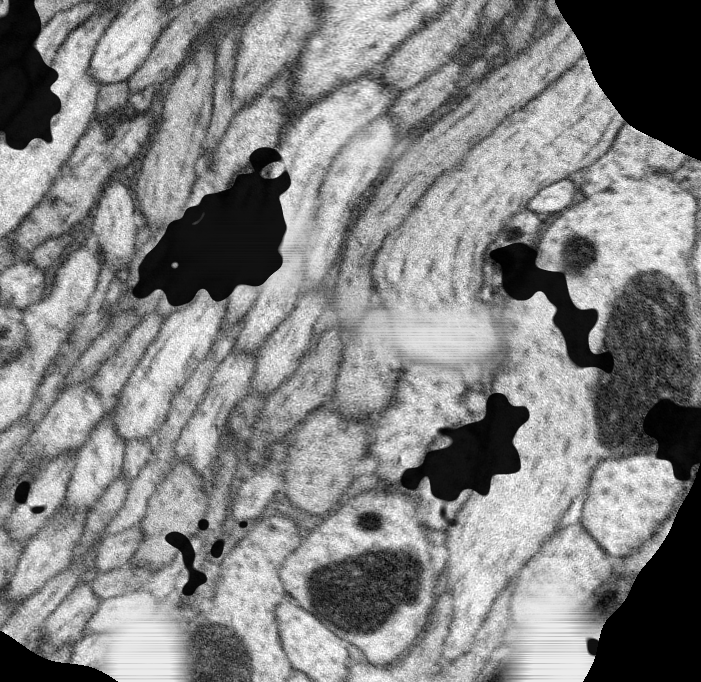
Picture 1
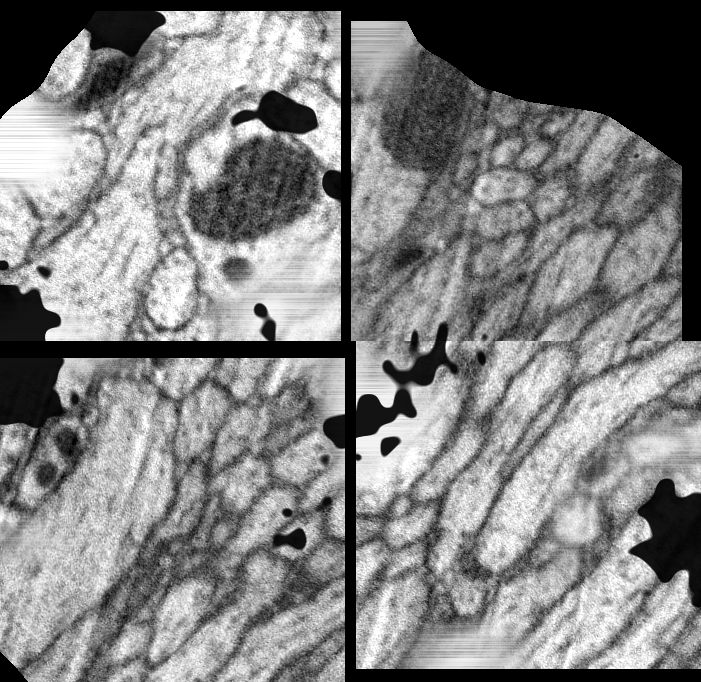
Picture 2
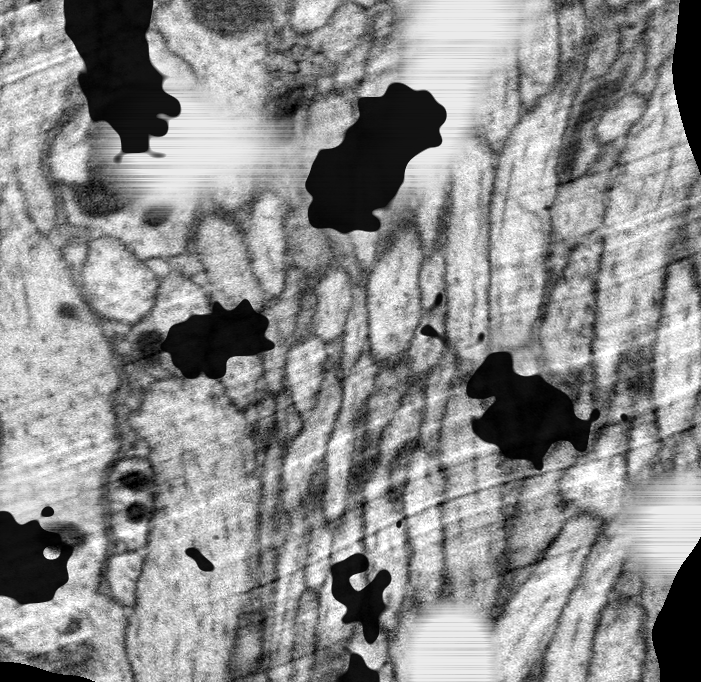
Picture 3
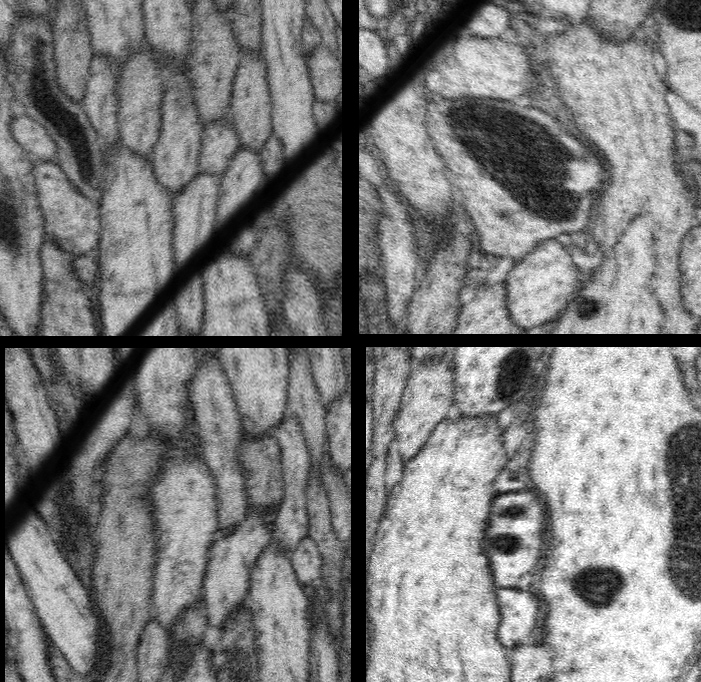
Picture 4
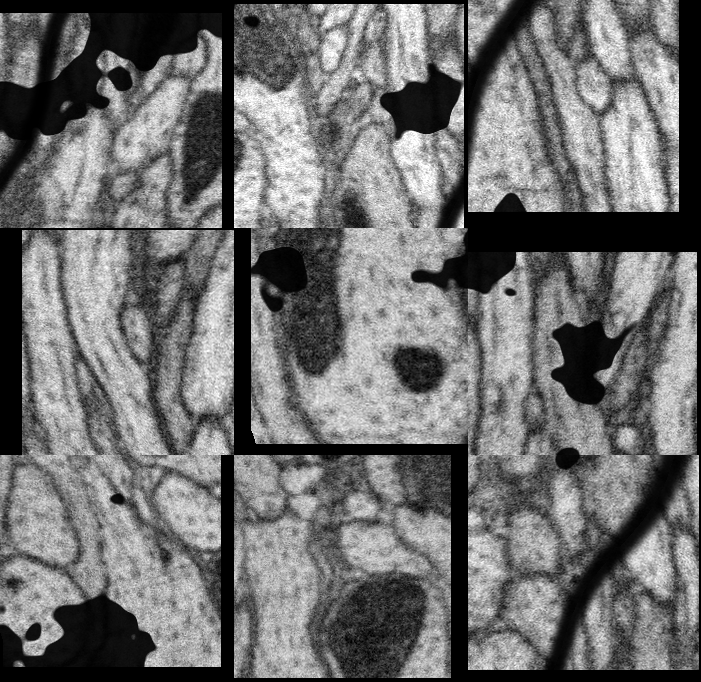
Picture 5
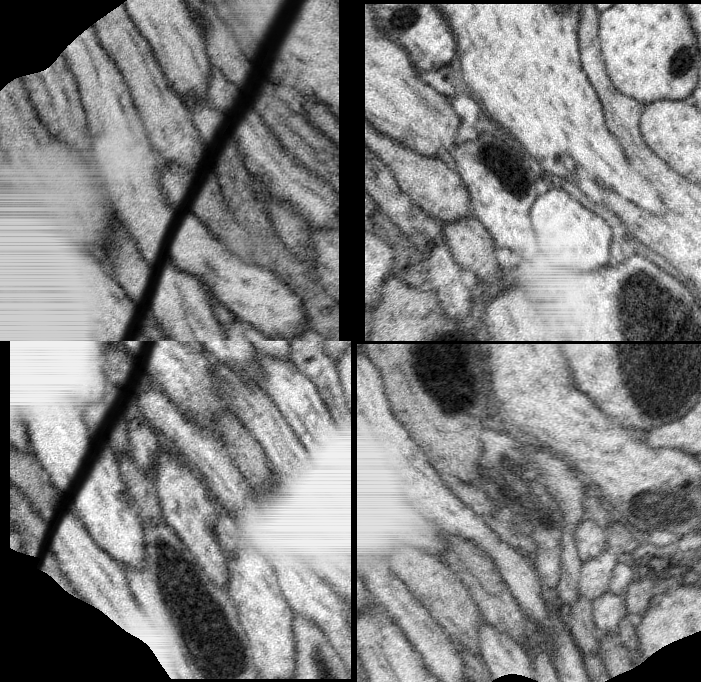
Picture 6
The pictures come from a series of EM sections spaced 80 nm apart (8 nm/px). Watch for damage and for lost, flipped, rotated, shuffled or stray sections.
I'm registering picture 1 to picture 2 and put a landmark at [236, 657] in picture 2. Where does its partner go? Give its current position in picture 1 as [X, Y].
[286, 124]

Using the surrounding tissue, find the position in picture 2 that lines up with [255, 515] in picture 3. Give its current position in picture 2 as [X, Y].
[126, 577]

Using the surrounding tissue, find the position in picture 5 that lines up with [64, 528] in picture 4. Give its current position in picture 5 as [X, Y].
[602, 257]

